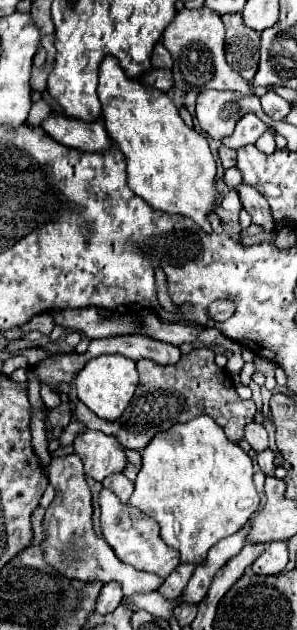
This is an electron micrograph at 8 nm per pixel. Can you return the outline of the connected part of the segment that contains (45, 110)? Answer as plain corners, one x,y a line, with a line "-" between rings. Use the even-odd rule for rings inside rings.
39,100
39,102
35,102
35,104
31,106
31,112
29,112
29,120
27,120
27,124
29,124
29,126
39,126
49,114
51,114
49,104
47,104
45,100

